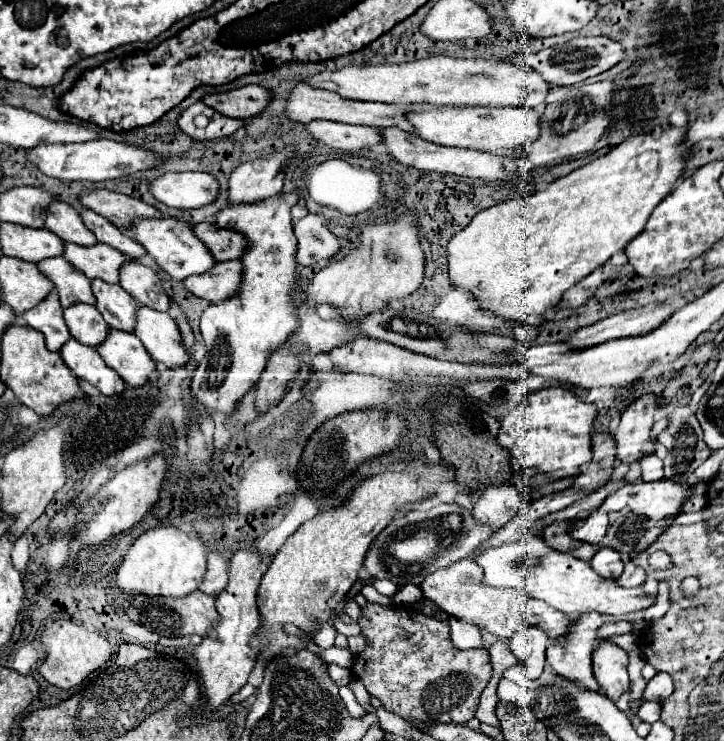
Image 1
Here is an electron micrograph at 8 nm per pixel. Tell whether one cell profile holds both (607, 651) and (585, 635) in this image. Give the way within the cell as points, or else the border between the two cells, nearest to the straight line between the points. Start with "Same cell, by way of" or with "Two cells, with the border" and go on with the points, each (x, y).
Two cells, with the border (598, 641), (595, 651), (592, 655), (592, 669), (593, 674), (595, 675), (595, 680), (597, 680), (597, 682), (600, 684), (600, 691)

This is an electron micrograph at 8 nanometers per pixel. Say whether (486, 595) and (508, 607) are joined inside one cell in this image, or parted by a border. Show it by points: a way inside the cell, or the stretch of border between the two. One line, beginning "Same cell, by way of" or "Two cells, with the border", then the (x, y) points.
Same cell, by way of (495, 607)

